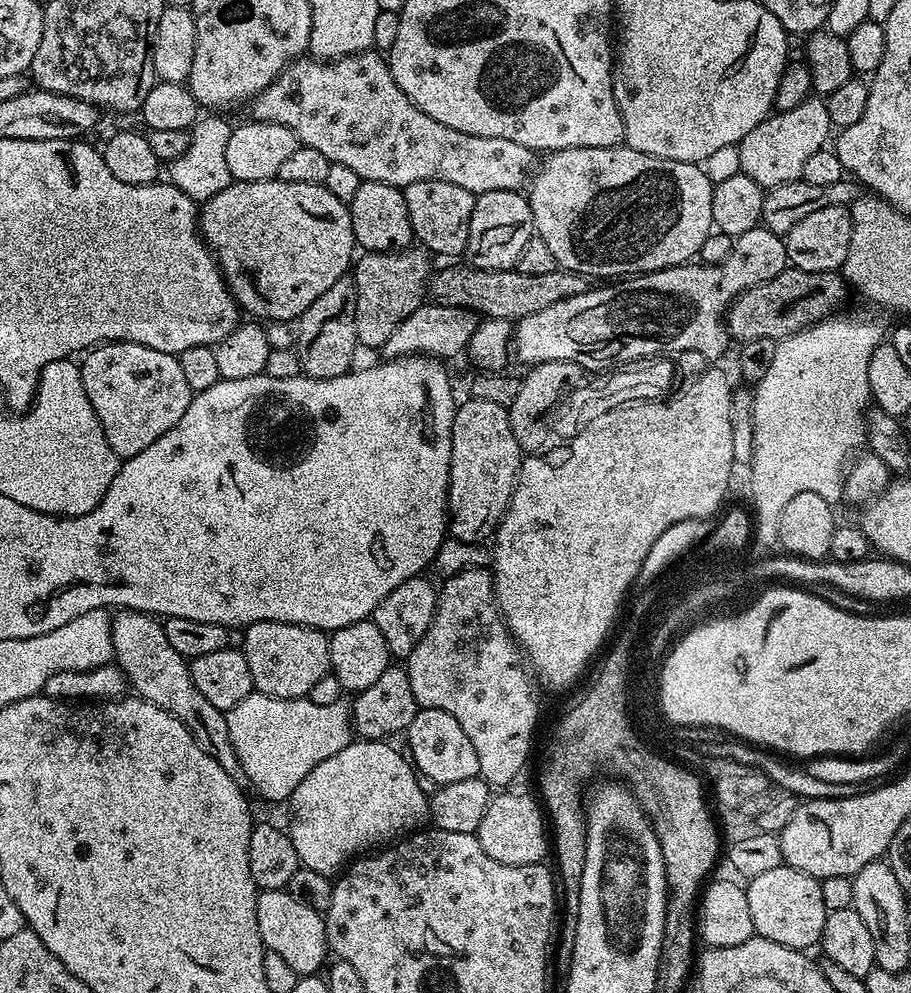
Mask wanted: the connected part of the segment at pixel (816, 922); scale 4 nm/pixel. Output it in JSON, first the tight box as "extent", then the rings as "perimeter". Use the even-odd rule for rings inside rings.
{"extent":[746,866,829,950],"perimeter":[[[781,866],[766,870],[766,874],[758,874],[758,878],[747,881],[746,891],[755,935],[801,950],[812,950],[812,947],[820,944],[829,910],[822,902],[817,877],[799,872],[797,868]]]}

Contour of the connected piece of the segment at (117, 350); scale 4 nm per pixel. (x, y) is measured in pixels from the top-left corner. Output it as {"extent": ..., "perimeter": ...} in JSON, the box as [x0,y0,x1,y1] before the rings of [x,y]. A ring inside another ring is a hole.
{"extent":[80,344,194,458],"perimeter":[[[141,344],[99,345],[83,357],[80,373],[86,398],[90,398],[90,406],[94,406],[94,414],[98,414],[104,427],[106,442],[121,458],[142,454],[150,442],[158,442],[166,430],[178,426],[178,418],[186,414],[194,395],[186,386],[179,355],[150,350],[150,346]]]}

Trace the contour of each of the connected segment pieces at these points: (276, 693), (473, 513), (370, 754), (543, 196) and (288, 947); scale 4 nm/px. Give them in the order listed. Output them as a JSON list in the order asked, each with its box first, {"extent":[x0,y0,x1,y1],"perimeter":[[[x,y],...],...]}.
[{"extent":[242,620,330,700],"perimeter":[[[259,620],[247,625],[243,629],[244,647],[242,649],[246,658],[246,666],[250,666],[250,678],[255,691],[273,696],[274,698],[286,698],[298,700],[307,697],[308,691],[316,685],[320,679],[330,672],[330,646],[328,645],[329,633],[319,628],[307,628],[301,624],[290,622],[274,622],[273,620]]]},{"extent":[448,399,522,544],"perimeter":[[[465,399],[454,414],[454,426],[450,434],[450,482],[448,483],[448,530],[451,539],[471,544],[484,544],[500,527],[510,498],[520,477],[522,450],[514,430],[510,430],[508,410],[494,402]]]},{"extent":[286,739,430,878],"perimeter":[[[353,739],[352,743],[338,750],[338,754],[326,758],[326,762],[318,762],[318,766],[314,766],[314,770],[310,770],[310,774],[306,774],[302,782],[298,782],[294,794],[286,802],[286,833],[303,867],[318,870],[318,874],[329,878],[335,877],[343,873],[357,858],[371,853],[377,846],[387,845],[423,825],[420,823],[429,815],[430,800],[426,792],[424,796],[420,789],[421,777],[406,759],[405,753],[400,753],[390,745],[391,743],[383,740]]]},{"extent":[538,146,714,278],"perimeter":[[[617,146],[615,148],[571,148],[570,150],[558,150],[557,152],[547,153],[543,157],[544,169],[540,172],[540,200],[544,204],[548,204],[548,208],[539,209],[538,212],[538,235],[542,238],[542,242],[546,242],[550,246],[550,254],[554,254],[557,265],[565,272],[573,272],[579,276],[587,276],[595,278],[595,276],[632,276],[635,272],[656,272],[659,268],[672,268],[675,264],[681,266],[687,265],[693,259],[692,256],[704,243],[708,240],[708,235],[713,235],[714,229],[712,226],[712,189],[713,181],[708,181],[708,176],[703,172],[699,163],[691,164],[690,162],[678,162],[677,160],[667,160],[666,158],[654,158],[650,154],[642,154],[638,150],[627,146]]]},{"extent":[256,888,330,977],"perimeter":[[[283,888],[261,891],[256,898],[256,913],[258,934],[262,934],[265,949],[279,954],[290,965],[290,970],[296,972],[297,977],[317,975],[325,967],[324,959],[330,956],[330,949],[321,913],[306,906],[306,902],[298,902],[294,894]]]}]

